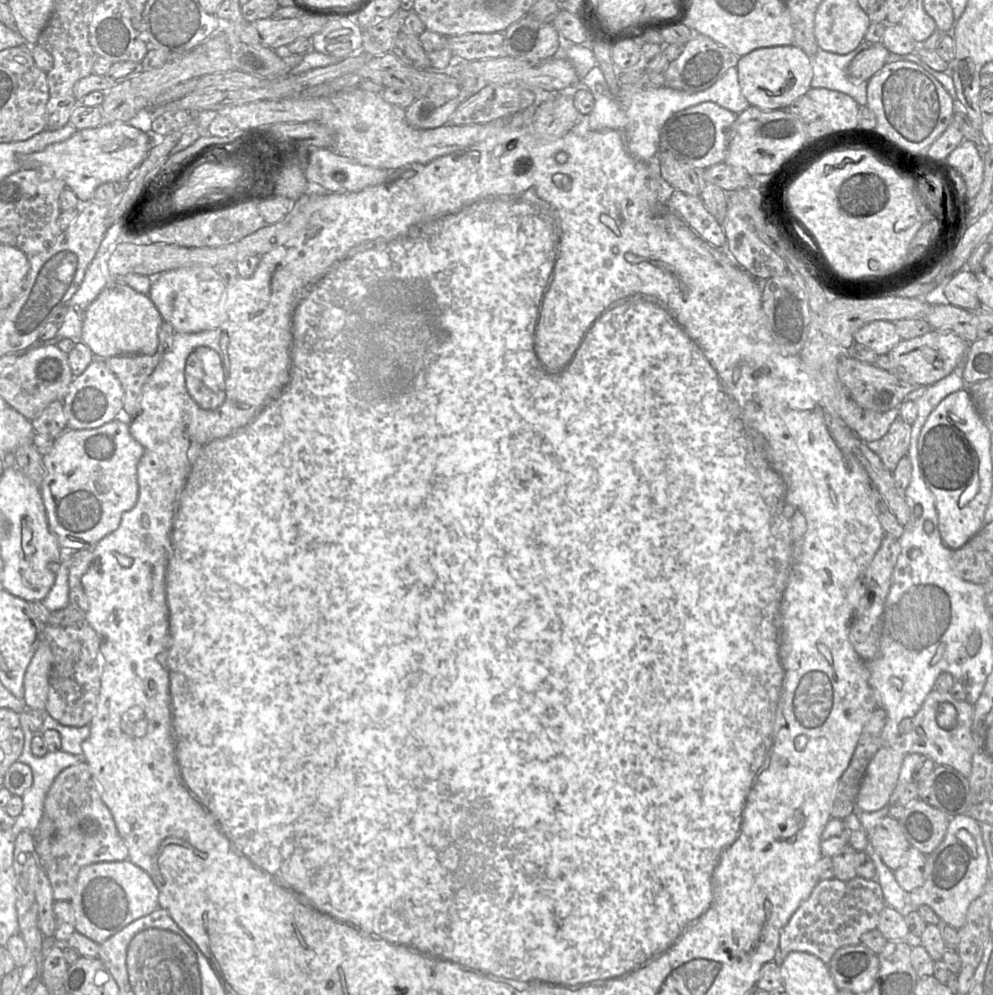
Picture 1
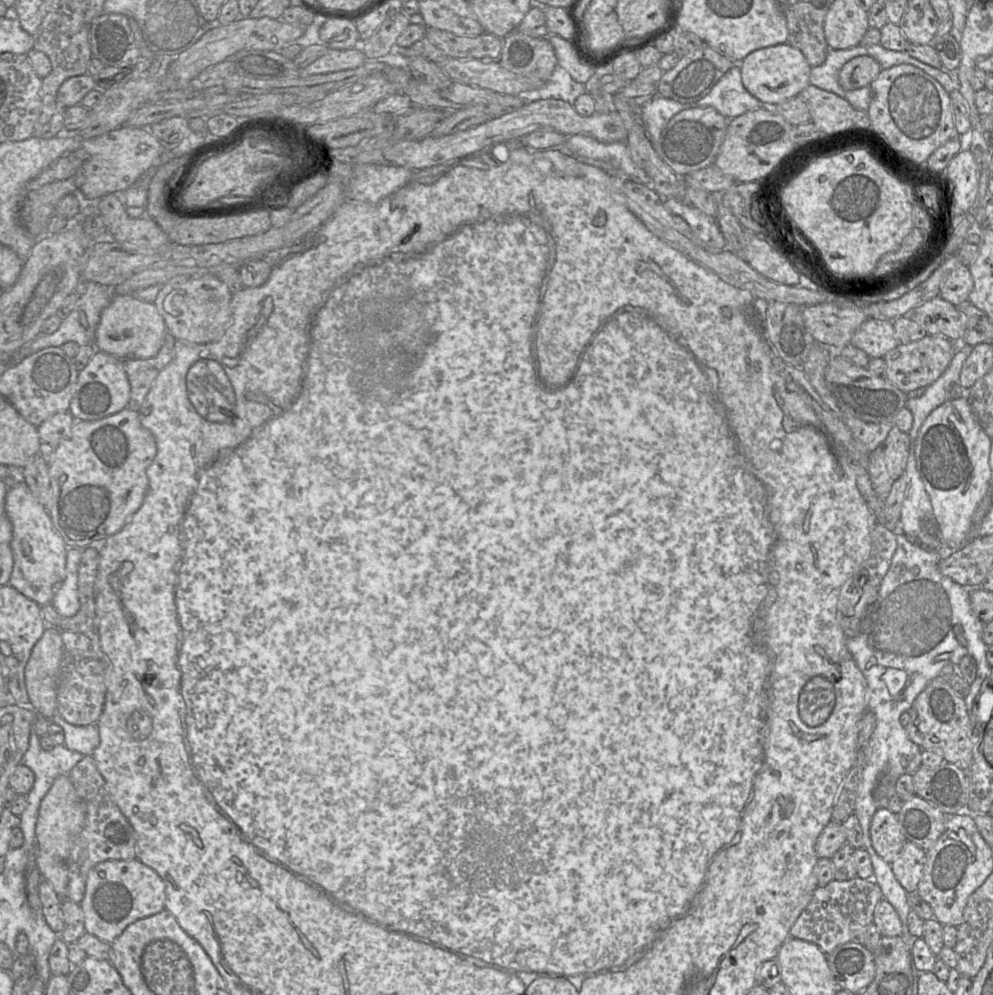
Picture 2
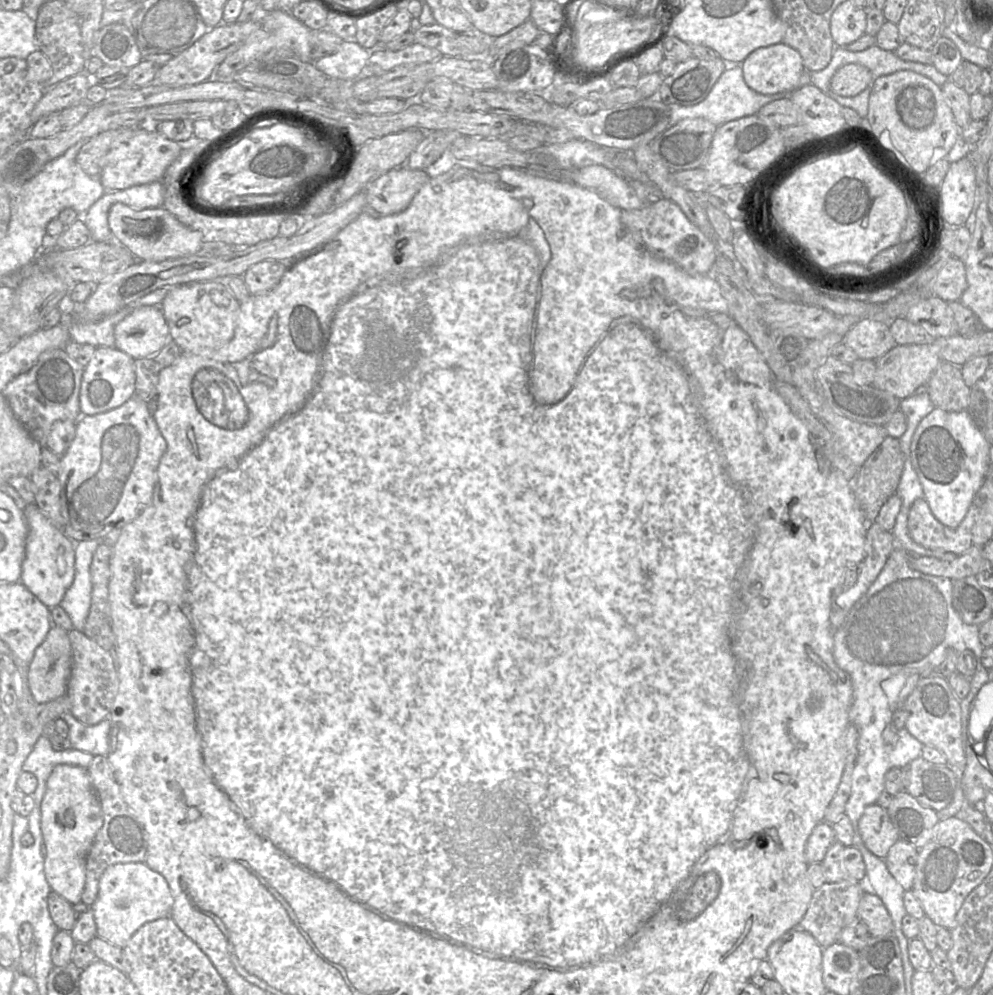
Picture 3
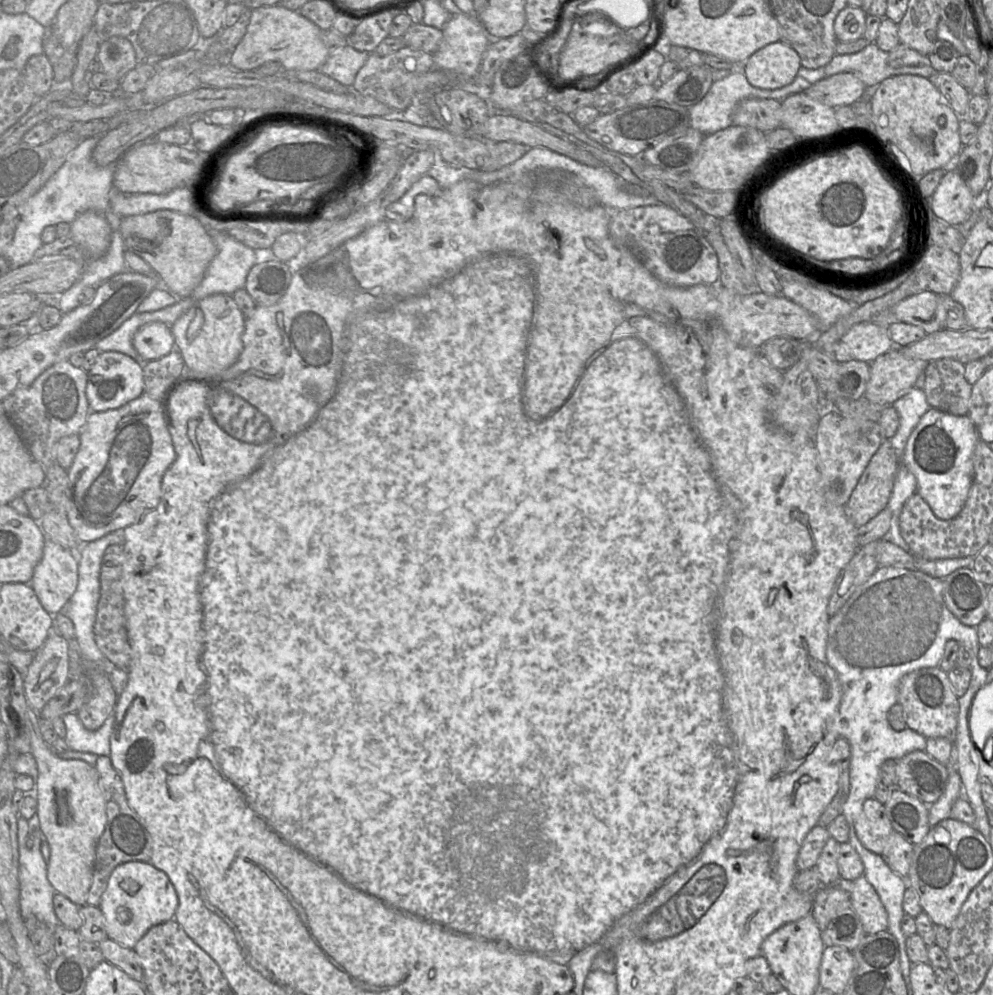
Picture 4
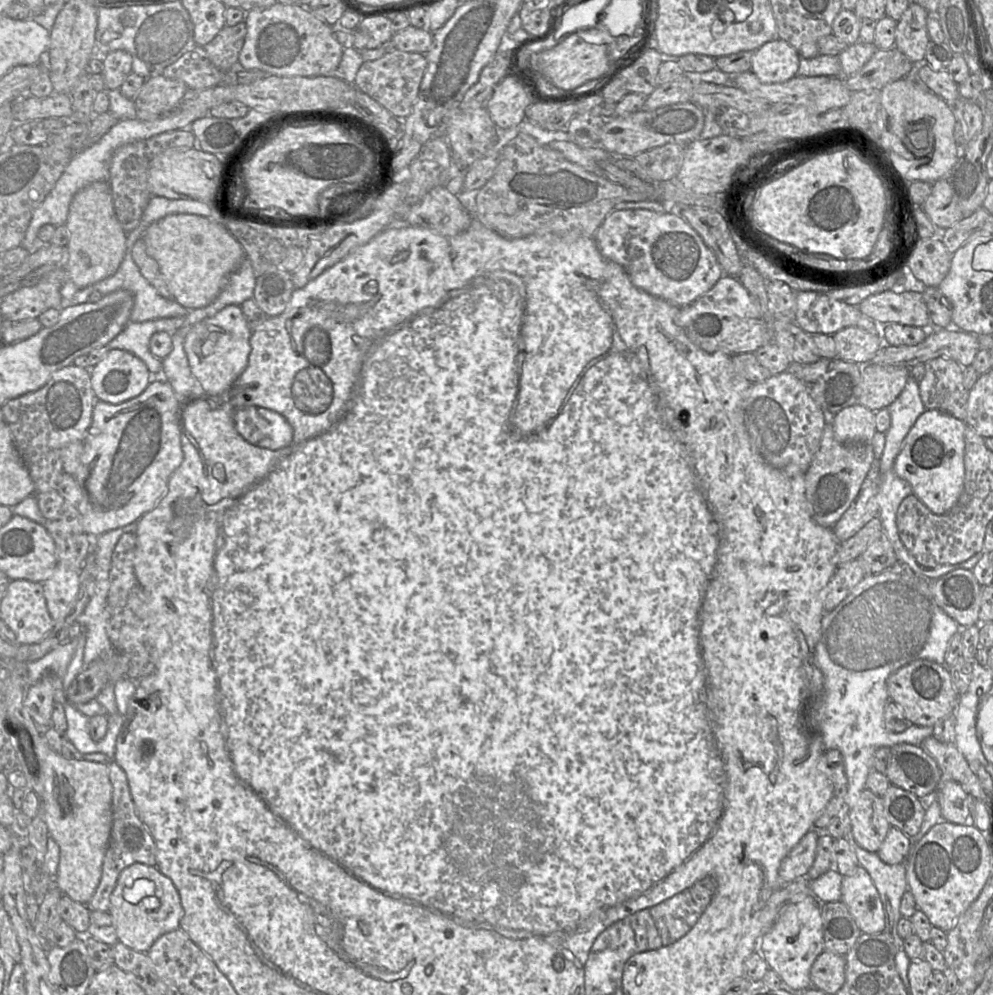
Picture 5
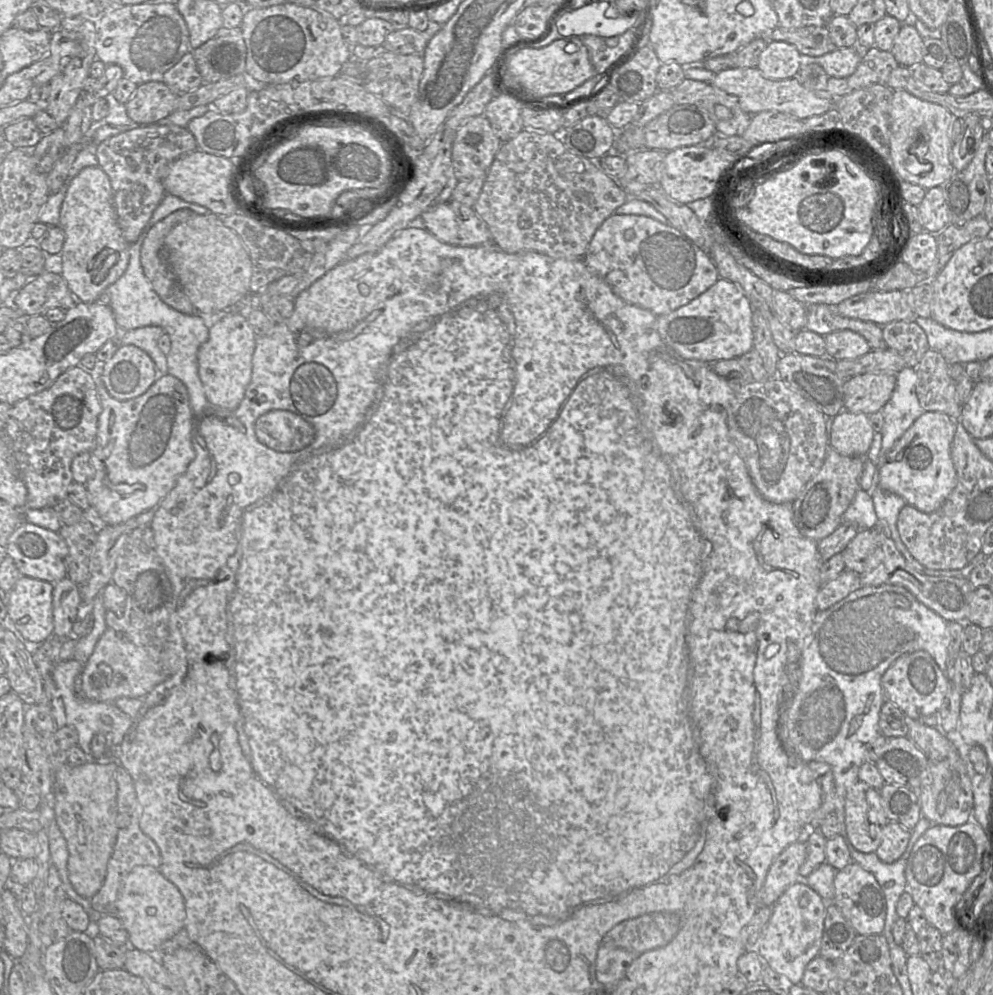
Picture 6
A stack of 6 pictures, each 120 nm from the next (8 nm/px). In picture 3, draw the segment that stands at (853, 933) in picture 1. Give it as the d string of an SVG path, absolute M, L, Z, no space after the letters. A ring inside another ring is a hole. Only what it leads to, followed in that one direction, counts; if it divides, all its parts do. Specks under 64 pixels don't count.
M844 879L840 882L825 882L820 888L814 890L808 909L799 923L799 927L810 933L822 948L839 943L842 929L858 918L858 907L866 884Z

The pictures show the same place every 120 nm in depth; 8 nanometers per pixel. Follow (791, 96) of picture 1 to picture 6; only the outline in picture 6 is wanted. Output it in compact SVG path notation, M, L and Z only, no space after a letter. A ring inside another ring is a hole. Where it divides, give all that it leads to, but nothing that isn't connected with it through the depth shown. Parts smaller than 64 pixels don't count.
M769 40L756 67L768 79L790 79L800 69L800 55L798 49L790 43Z

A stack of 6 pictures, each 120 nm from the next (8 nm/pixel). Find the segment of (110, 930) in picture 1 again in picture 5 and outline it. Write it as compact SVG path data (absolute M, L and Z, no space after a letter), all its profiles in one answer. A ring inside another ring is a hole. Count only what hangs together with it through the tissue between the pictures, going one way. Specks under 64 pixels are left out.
M134 863L120 873L110 896L108 912L113 918L118 941L135 951L147 953L161 935L180 927L183 908L169 877L155 866Z

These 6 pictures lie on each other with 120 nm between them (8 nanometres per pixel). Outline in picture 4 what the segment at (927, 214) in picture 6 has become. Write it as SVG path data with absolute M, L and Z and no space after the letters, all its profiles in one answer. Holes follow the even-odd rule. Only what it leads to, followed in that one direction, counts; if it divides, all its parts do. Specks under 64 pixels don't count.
M957 171L945 172L928 199L934 215L952 226L961 225L973 211L974 194Z

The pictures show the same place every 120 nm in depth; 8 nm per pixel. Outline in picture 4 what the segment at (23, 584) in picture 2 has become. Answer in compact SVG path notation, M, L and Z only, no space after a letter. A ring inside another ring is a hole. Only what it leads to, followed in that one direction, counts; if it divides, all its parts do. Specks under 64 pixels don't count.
M46 540L43 556L34 569L30 585L43 608L51 615L64 613L77 588L77 559L75 551Z

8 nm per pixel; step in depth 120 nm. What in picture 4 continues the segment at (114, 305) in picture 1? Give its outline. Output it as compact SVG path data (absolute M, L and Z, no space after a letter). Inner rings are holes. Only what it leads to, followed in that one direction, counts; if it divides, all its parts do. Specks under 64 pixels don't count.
M149 322L133 337L133 346L144 361L159 359L175 348L171 327L163 322Z

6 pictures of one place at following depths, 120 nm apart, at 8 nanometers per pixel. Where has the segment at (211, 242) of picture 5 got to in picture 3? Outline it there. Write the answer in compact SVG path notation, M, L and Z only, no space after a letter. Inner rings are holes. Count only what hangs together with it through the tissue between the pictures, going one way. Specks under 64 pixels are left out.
M122 203L113 204L108 211L112 243L123 245L138 261L160 262L192 256L202 248L202 234L182 225L163 206L136 211Z

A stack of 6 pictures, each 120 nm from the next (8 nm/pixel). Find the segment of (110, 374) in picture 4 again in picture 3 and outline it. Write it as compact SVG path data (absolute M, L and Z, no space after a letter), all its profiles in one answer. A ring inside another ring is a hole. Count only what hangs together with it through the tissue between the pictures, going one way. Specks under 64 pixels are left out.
M98 347L88 365L83 368L79 407L82 415L95 415L124 404L135 394L134 359L117 348Z

